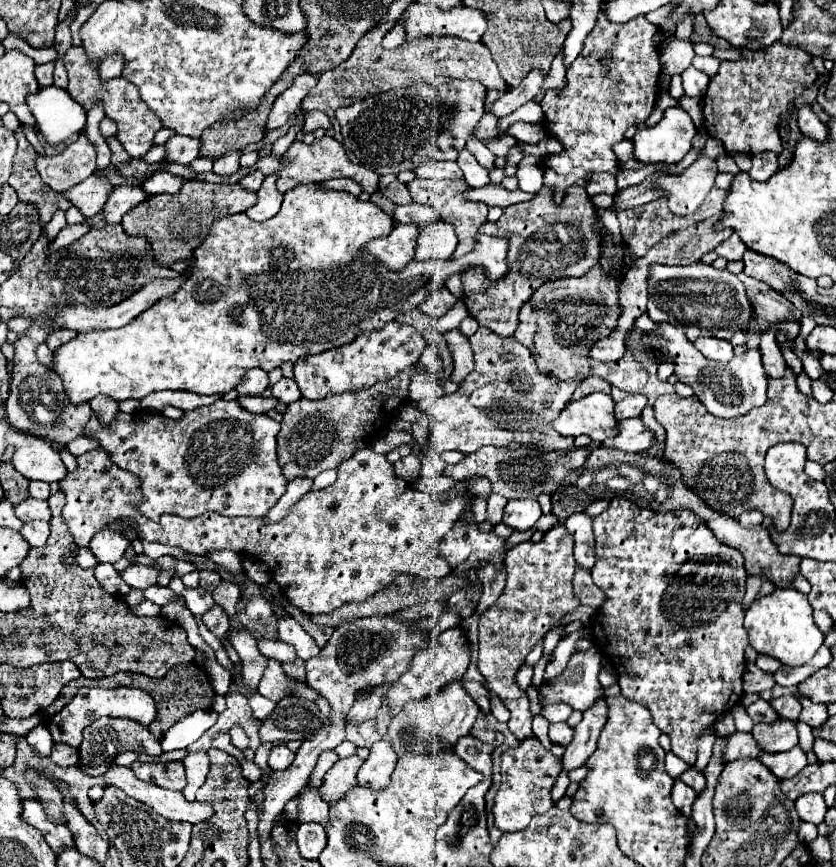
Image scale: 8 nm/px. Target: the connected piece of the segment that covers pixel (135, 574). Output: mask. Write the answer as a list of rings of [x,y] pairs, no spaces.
[[[129,565],[123,571],[123,579],[127,585],[135,587],[135,589],[145,589],[151,585],[157,585],[159,581],[159,571],[155,567],[147,567],[147,565]]]

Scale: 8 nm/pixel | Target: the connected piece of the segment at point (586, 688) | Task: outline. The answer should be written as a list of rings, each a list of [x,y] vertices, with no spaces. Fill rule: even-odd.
[[[595,647],[587,651],[575,651],[563,673],[551,681],[541,683],[537,697],[543,707],[553,703],[567,703],[573,709],[587,711],[603,695],[599,671],[601,655]]]

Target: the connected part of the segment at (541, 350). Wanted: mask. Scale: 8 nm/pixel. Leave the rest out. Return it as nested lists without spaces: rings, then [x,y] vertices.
[[[599,265],[579,279],[565,277],[545,283],[521,307],[515,339],[537,355],[537,365],[543,373],[559,379],[575,379],[575,375],[583,371],[583,375],[599,375],[627,393],[639,393],[647,383],[647,373],[639,363],[633,363],[629,353],[617,363],[595,363],[587,357],[589,347],[617,327],[617,285],[619,283],[613,277],[607,277]]]

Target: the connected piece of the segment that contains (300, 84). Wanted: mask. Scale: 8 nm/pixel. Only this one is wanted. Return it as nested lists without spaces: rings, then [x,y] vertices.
[[[299,75],[299,77],[295,77],[293,85],[275,99],[273,109],[271,109],[269,117],[267,117],[267,131],[285,125],[287,119],[299,109],[301,99],[307,95],[307,91],[315,83],[317,83],[317,77],[315,75]]]

